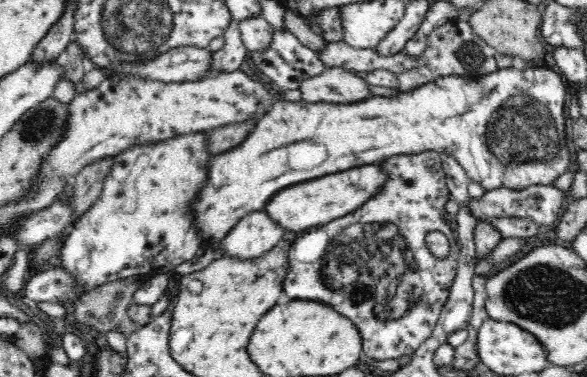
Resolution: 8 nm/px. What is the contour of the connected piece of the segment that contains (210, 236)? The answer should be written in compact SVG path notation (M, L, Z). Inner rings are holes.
M514 64L510 66L509 68L504 68L503 70L498 70L497 72L492 72L491 74L486 74L485 76L480 76L478 79L469 79L469 78L463 78L461 76L444 76L436 78L433 82L424 84L423 86L420 86L418 89L412 90L408 93L399 93L395 97L380 97L375 96L368 99L365 99L361 102L354 102L354 103L343 103L343 104L335 104L335 103L326 103L326 102L318 102L318 103L307 103L305 101L277 101L273 104L273 108L267 112L263 117L259 119L259 122L255 125L255 128L247 135L247 138L244 138L244 141L242 143L239 143L239 146L236 146L234 149L231 149L230 151L213 155L210 158L210 163L208 166L208 181L207 184L203 187L203 190L198 194L198 197L196 198L196 203L194 204L194 216L196 216L196 224L198 224L198 230L200 230L200 234L202 234L202 238L204 238L205 242L208 244L212 244L214 242L222 240L222 238L242 219L247 216L247 214L251 212L255 212L257 210L264 209L266 207L266 204L271 200L271 197L274 197L275 194L277 194L281 189L284 189L285 187L291 186L291 185L297 185L300 182L303 181L310 181L314 178L319 178L328 174L333 174L337 172L341 172L343 170L349 170L351 168L355 168L357 166L363 166L363 164L373 164L373 162L382 162L386 158L389 158L391 156L395 156L397 154L417 154L417 152L423 152L425 150L434 150L438 153L441 152L450 152L455 158L457 159L457 162L461 164L461 166L466 170L467 176L475 182L478 182L486 191L496 188L507 188L515 191L523 190L524 188L527 188L528 186L535 186L535 185L553 185L555 180L559 178L564 172L567 172L569 166L571 166L571 152L569 151L567 147L567 132L565 131L565 121L566 118L564 116L565 114L565 100L567 100L567 90L565 89L565 84L563 83L563 80L561 79L561 76L559 73L556 73L551 70L549 65L543 66L543 67L534 67L534 68L527 68L523 69L521 66ZM315 146L317 148L321 148L321 154L323 154L323 148L325 148L325 158L321 158L321 160L315 160Z

